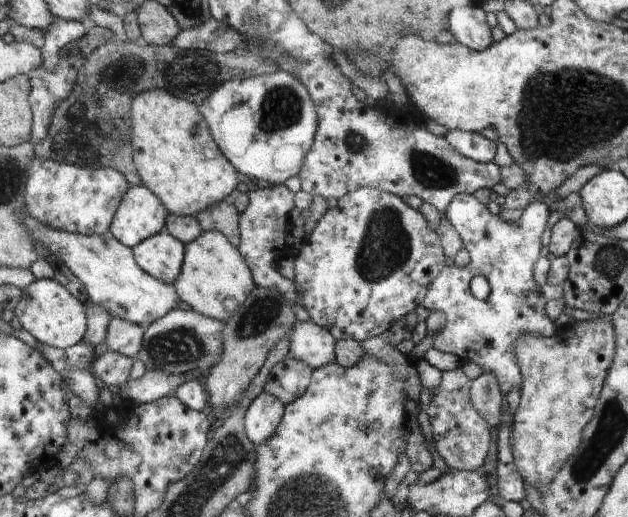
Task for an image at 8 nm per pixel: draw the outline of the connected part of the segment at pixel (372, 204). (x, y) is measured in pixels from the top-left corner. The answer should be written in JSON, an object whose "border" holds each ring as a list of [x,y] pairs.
{"border":[[[363,187],[345,194],[344,197],[338,200],[335,207],[328,209],[326,213],[324,213],[314,231],[310,234],[310,241],[304,243],[302,251],[295,257],[295,288],[297,289],[297,293],[302,296],[302,305],[306,308],[310,321],[327,329],[335,340],[355,339],[356,341],[362,342],[365,339],[374,337],[374,335],[380,336],[384,331],[388,331],[388,327],[392,325],[393,321],[400,319],[400,317],[404,318],[406,313],[414,311],[418,305],[423,305],[429,288],[432,286],[434,279],[443,271],[444,263],[446,263],[446,257],[444,257],[444,253],[442,253],[444,246],[440,245],[441,237],[435,229],[432,229],[428,225],[423,213],[412,209],[412,207],[408,207],[408,205],[400,199],[400,196],[392,195],[392,193],[385,192],[381,189]]]}

